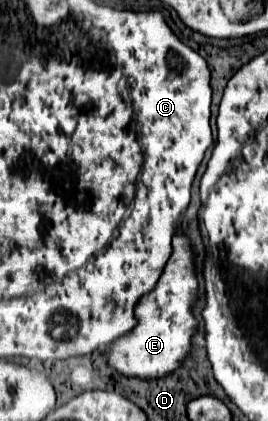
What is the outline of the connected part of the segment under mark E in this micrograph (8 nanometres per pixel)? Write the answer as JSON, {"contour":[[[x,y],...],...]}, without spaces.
{"contour":[[[176,234],[172,244],[174,244],[172,258],[166,264],[156,284],[156,290],[140,298],[140,302],[136,304],[138,326],[128,336],[122,336],[106,350],[108,364],[124,376],[160,378],[176,370],[180,366],[180,360],[190,350],[190,340],[196,328],[196,318],[190,314],[190,304],[196,298],[198,282],[192,266],[190,240],[184,234]]]}

